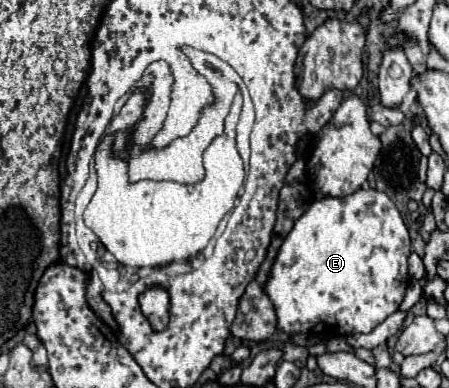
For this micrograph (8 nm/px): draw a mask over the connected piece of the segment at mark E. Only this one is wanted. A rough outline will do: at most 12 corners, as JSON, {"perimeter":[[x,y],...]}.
{"perimeter":[[386,193],[314,201],[264,285],[286,335],[370,333],[408,285]]}

